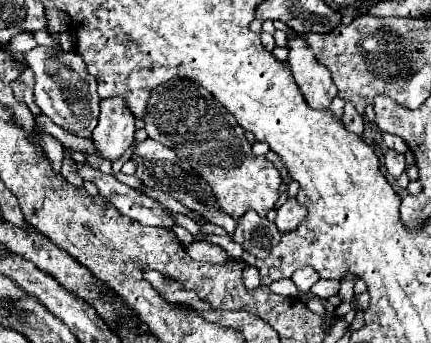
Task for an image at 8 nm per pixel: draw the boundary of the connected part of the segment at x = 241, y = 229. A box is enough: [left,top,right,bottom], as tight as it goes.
[233,211,281,257]

